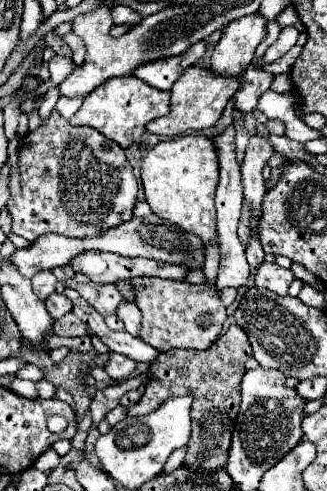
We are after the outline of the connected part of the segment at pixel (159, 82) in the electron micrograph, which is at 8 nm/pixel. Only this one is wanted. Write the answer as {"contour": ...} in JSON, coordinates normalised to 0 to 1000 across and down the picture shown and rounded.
{"contour":[[[596,86],[572,106],[523,114],[523,118],[486,118],[474,126],[450,126],[437,134],[419,134],[407,155],[431,159],[468,179],[486,183],[523,183],[535,163],[566,147],[566,138],[602,130],[602,122],[627,110],[633,86]]]}

